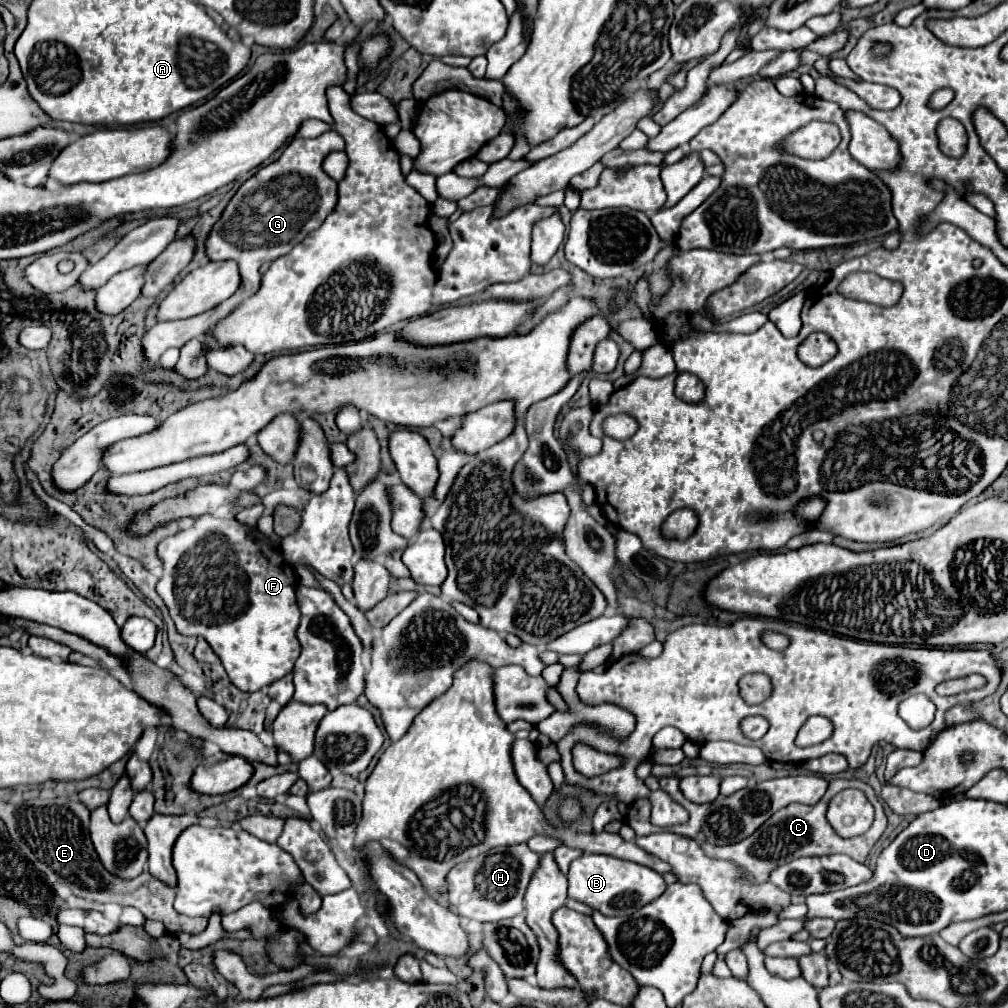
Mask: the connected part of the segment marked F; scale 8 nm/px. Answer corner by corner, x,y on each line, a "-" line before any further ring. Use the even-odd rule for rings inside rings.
204,514
196,522
164,538
158,544
158,558
162,560
164,574
156,584
158,596
168,606
176,630
184,636
202,636
220,656
230,680
242,692
256,692
274,680
292,672
298,660
298,604
296,604
296,576
294,568
286,562
282,550
264,536
258,528
250,528
236,518
216,518
-
178,568
186,568
186,578
178,578

